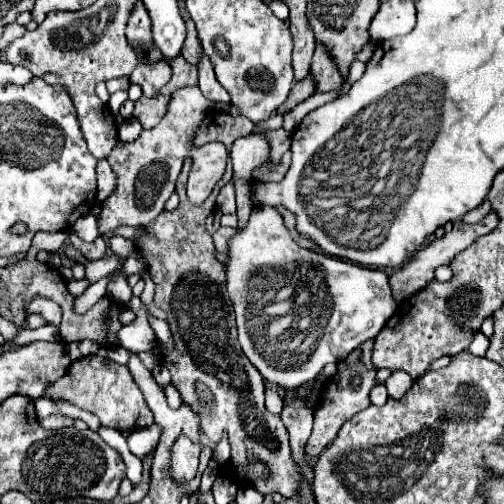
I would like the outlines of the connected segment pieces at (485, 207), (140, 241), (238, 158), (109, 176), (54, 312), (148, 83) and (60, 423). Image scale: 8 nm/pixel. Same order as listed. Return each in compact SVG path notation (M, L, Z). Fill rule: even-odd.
M486 200L482 206L478 206L478 208L474 208L472 212L468 212L466 216L462 217L462 220L464 220L465 223L468 224L476 224L486 216L490 212L490 202Z
M186 158L180 178L176 180L176 192L180 196L180 206L174 212L162 212L160 216L156 216L152 226L144 226L144 234L136 238L136 246L148 258L148 274L152 276L154 284L156 284L154 304L162 312L166 312L166 322L168 322L172 338L174 338L174 350L166 350L166 346L160 344L162 346L160 362L162 362L162 366L166 366L170 370L172 386L178 388L178 392L182 394L182 400L188 406L202 410L200 430L212 442L222 438L222 430L228 430L228 438L230 438L230 446L232 446L232 464L244 466L248 460L262 460L270 466L272 478L268 482L258 480L256 490L260 494L270 494L270 492L278 490L284 498L292 498L298 494L302 480L312 484L312 466L310 464L296 466L296 462L292 462L288 432L286 432L284 424L274 422L274 420L268 422L268 418L266 418L268 410L264 408L264 382L262 382L260 372L250 364L250 360L240 350L240 344L236 338L234 310L232 310L232 302L226 292L224 266L214 258L214 244L212 244L210 234L206 232L206 218L210 214L214 214L214 210L216 210L216 190L202 206L192 206L186 198L186 178L188 178L190 166L192 166L192 160ZM196 380L204 382L214 392L214 402L210 408L202 408L202 404L196 400L196 392L194 392Z
M248 134L234 142L230 158L234 164L234 178L248 178L256 166L270 160L270 144L260 134Z
M106 159L98 161L96 174L96 202L104 204L104 202L106 202L106 198L108 198L108 194L112 194L112 190L116 190L116 174L112 174L112 168Z
M34 298L28 306L26 306L28 314L34 314L34 312L40 312L50 324L60 324L60 318L62 318L62 310L60 306L56 306L56 302L48 300L48 298Z
M136 50L136 56L138 56L138 64L136 64L136 70L132 70L132 74L130 74L130 82L138 84L144 92L144 96L152 98L168 82L168 78L172 76L172 70L166 60L160 60L154 64L144 64L146 54L140 54L140 50Z
M50 416L40 420L40 426L44 428L64 428L64 426L72 426L74 420L72 418L62 418L62 416Z

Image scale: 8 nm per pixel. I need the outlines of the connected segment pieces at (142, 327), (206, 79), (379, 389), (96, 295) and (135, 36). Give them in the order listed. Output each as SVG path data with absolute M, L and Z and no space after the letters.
M148 310L136 312L136 318L120 328L118 344L130 352L146 352L154 348L154 332L148 324Z
M202 52L198 64L198 88L202 90L202 94L216 102L216 104L228 104L230 102L230 94L220 86L220 82L216 80L216 74L214 74L214 68L210 64L210 58Z
M376 384L376 386L372 388L372 392L370 392L370 400L372 400L374 406L384 406L384 402L388 400L386 388L384 388L382 384Z
M102 278L100 282L88 286L88 290L76 298L76 314L84 314L84 310L90 310L102 296L106 296L106 284L108 284L108 278Z
M138 2L136 10L132 10L132 18L128 20L126 38L132 46L140 46L150 50L152 48L152 36L150 36L150 16L144 10L144 4Z

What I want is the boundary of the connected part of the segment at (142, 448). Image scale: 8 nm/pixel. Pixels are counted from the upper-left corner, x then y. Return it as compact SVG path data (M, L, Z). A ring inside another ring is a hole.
M154 424L146 426L146 428L140 428L140 430L134 430L132 436L128 438L130 452L144 462L156 450L156 446L160 442L158 440L160 434L162 434L162 430L158 426L154 426Z

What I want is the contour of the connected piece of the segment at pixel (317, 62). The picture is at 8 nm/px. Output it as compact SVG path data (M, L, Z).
M316 46L314 56L312 56L312 74L316 78L316 90L318 92L328 92L328 90L338 90L342 86L342 74L328 54L324 46Z

